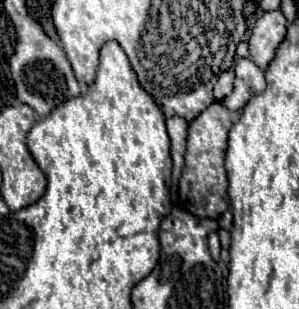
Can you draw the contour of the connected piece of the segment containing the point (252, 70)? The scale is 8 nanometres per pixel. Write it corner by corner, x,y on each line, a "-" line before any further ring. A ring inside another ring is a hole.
239,58
233,70
235,70
235,88
231,96
223,100
223,106
239,112
249,102
249,98
261,94
267,84
263,70
257,64
253,64
249,58

